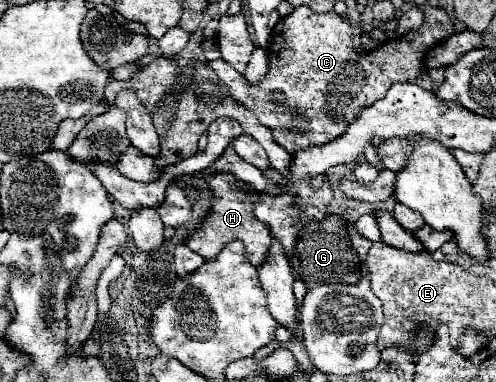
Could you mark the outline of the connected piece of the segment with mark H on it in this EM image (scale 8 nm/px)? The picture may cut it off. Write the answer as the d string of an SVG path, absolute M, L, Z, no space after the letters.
M217 171L211 175L203 175L203 179L207 181L207 187L213 193L213 203L209 207L207 219L203 219L203 223L185 237L185 245L189 249L193 249L195 253L199 253L201 257L213 259L213 257L217 257L217 253L221 253L223 245L227 245L233 239L241 239L247 249L247 259L257 267L267 257L271 231L269 231L269 225L265 225L253 217L253 207L257 205L255 191L245 187L245 183L233 173Z

